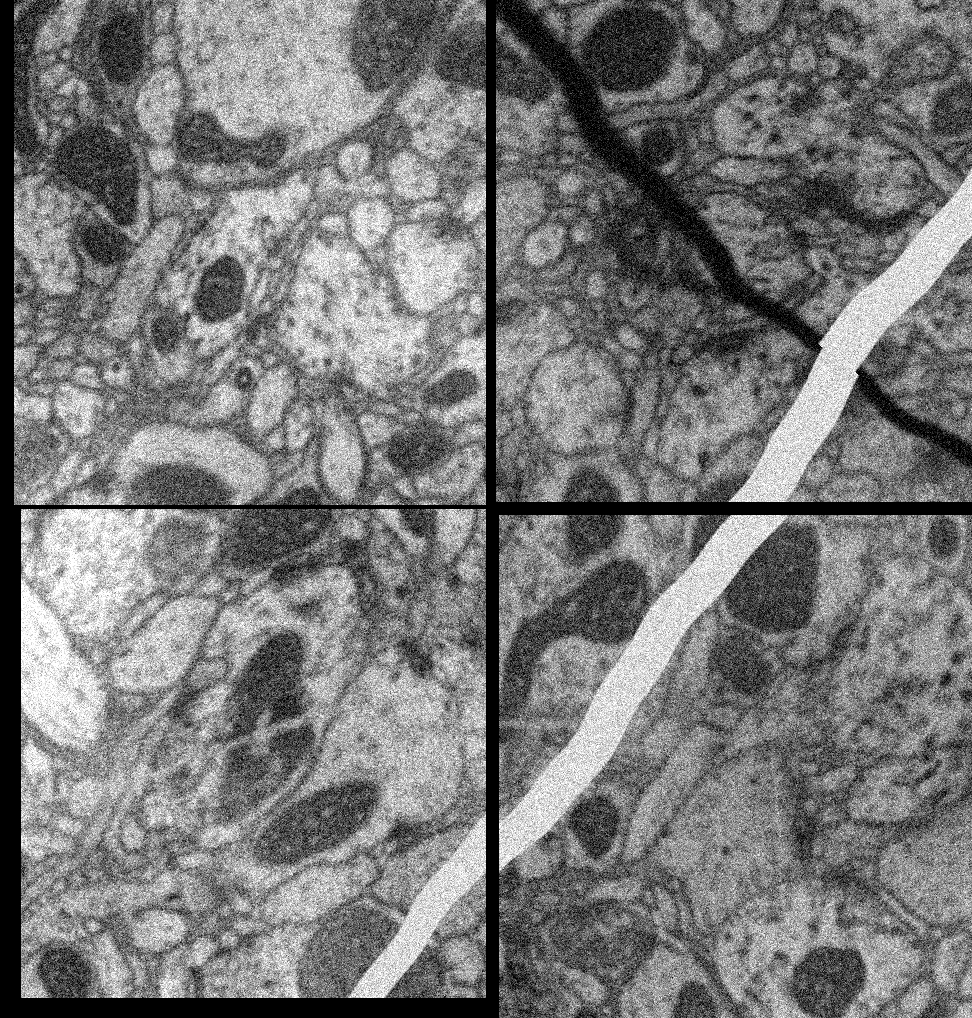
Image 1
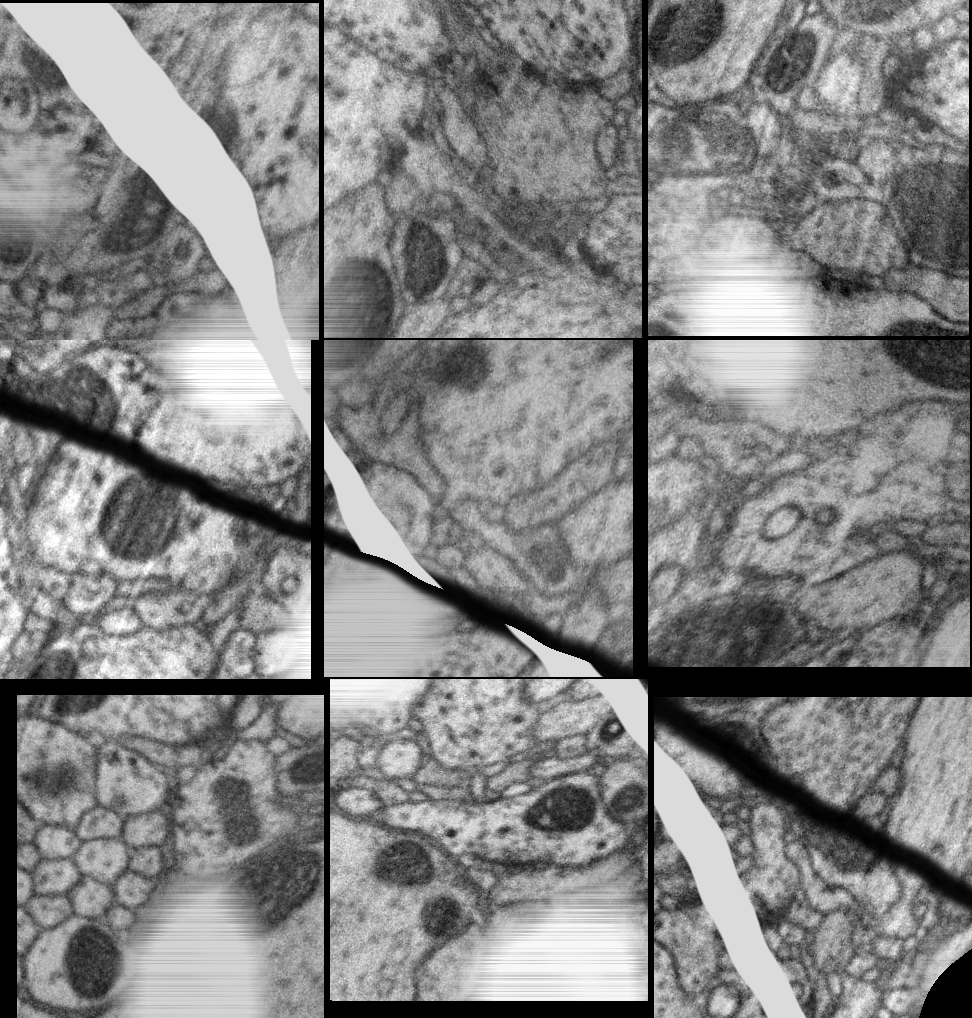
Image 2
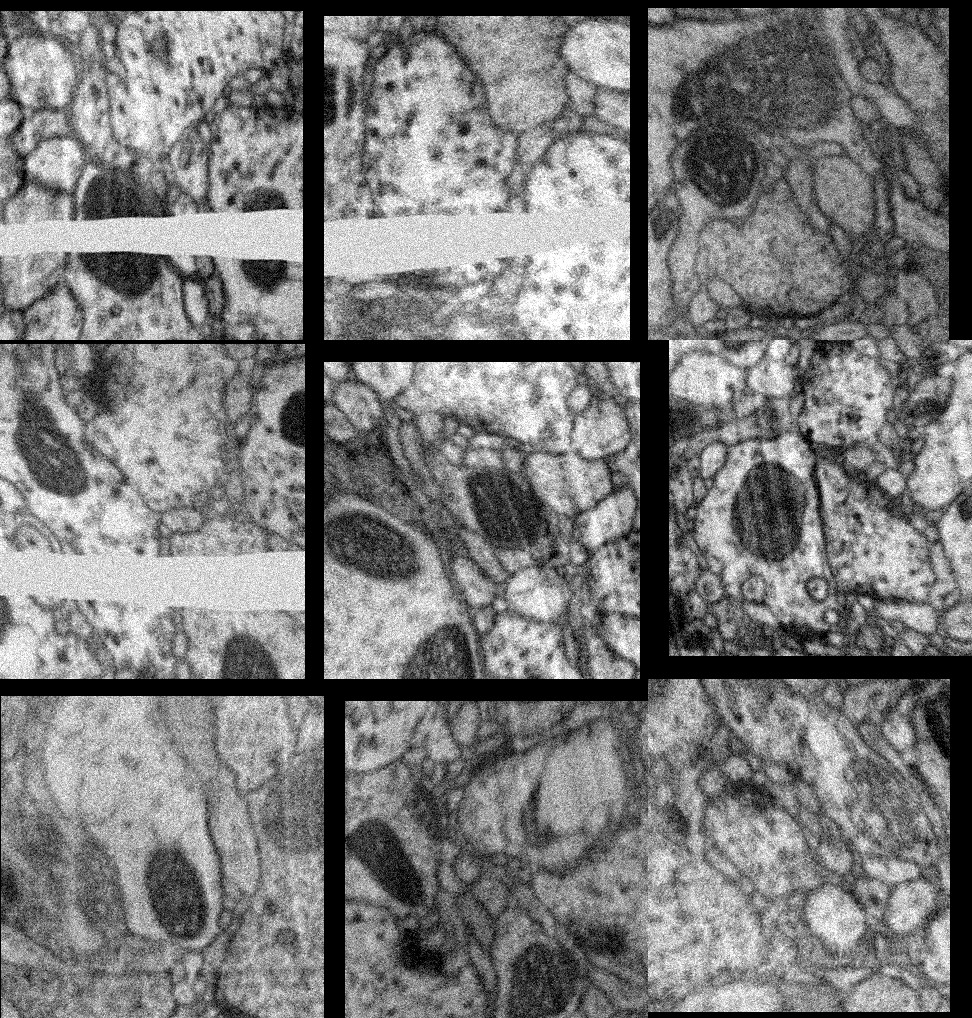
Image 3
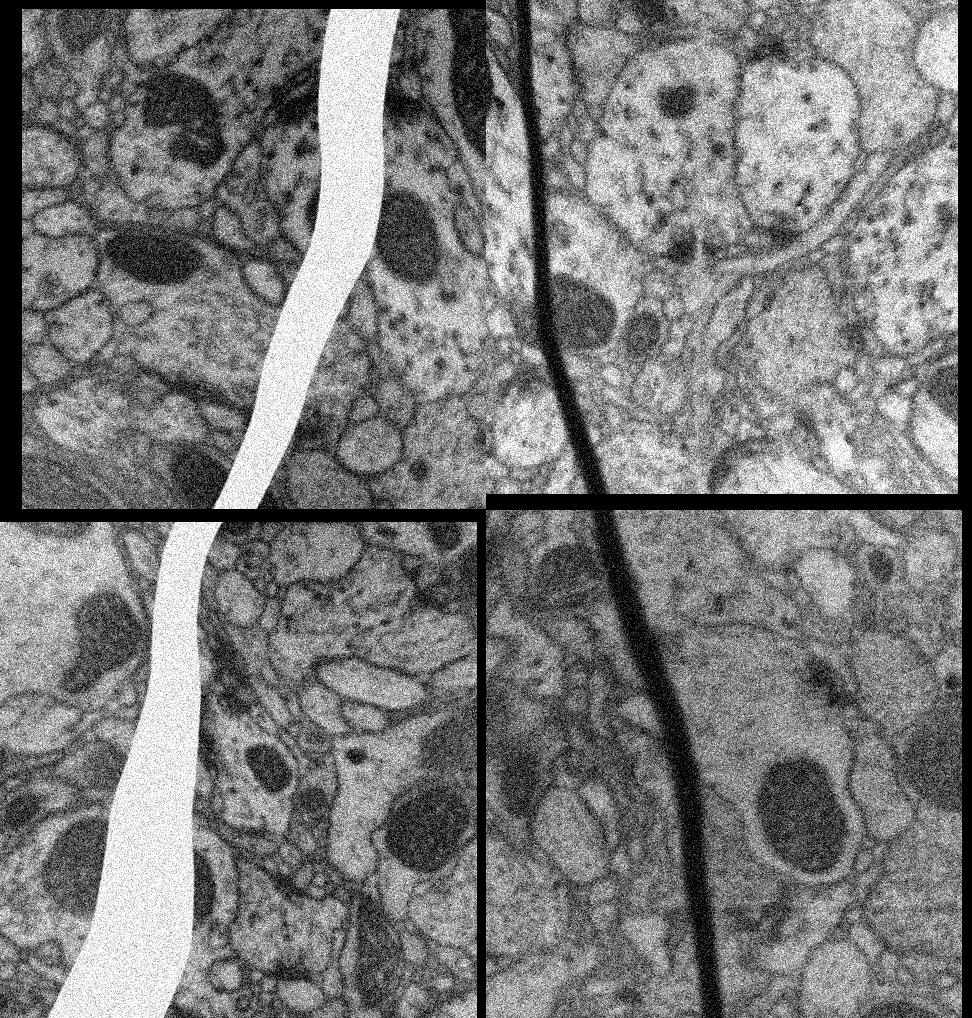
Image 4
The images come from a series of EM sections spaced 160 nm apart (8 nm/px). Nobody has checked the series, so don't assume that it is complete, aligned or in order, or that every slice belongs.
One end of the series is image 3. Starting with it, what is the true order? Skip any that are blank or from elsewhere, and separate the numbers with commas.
3, 4, 2, 1

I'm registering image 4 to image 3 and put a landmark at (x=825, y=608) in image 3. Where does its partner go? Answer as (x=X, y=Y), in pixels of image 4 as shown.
(x=233, y=997)

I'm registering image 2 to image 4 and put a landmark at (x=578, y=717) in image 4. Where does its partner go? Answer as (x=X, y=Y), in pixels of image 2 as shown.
(x=721, y=577)

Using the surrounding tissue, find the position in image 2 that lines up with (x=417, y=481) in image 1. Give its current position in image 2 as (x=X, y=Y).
(x=544, y=615)

